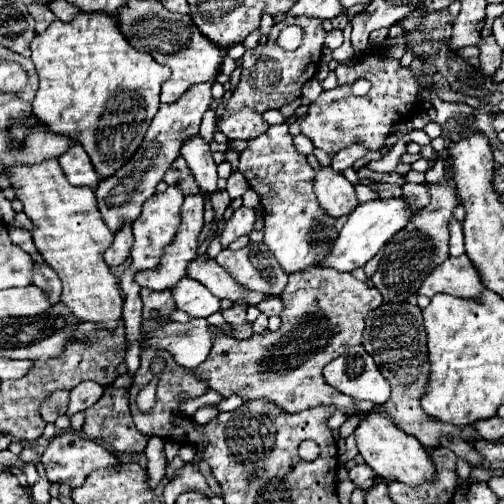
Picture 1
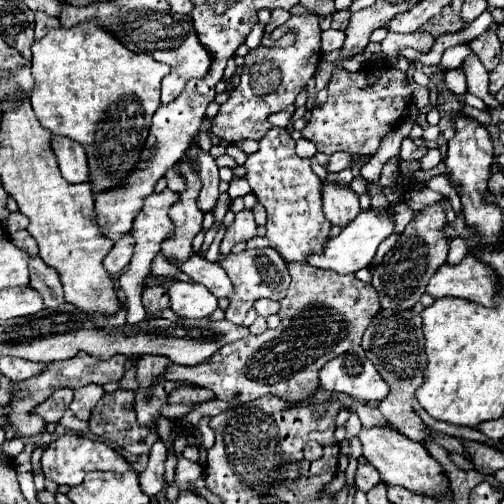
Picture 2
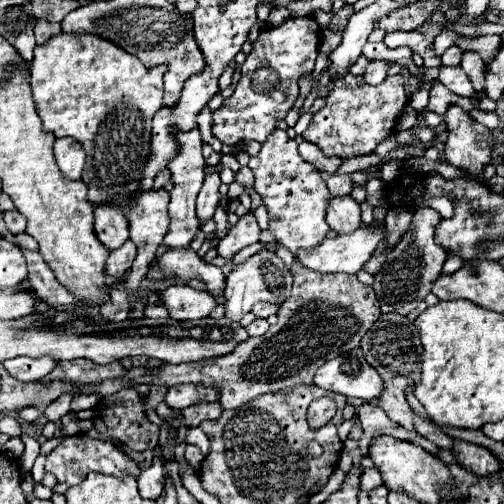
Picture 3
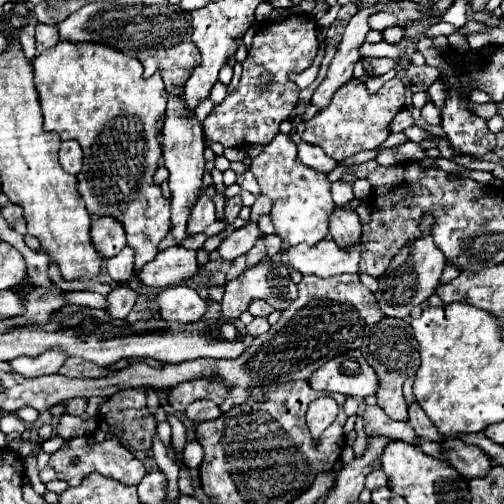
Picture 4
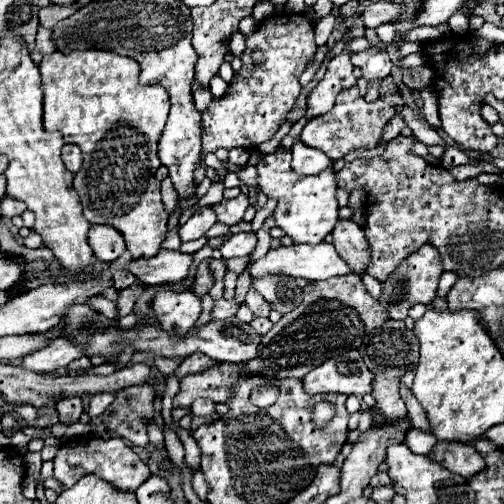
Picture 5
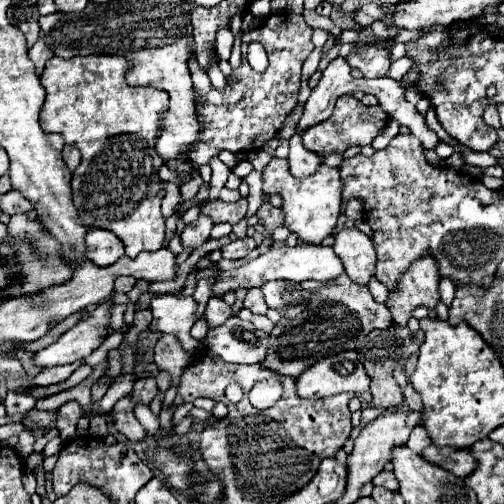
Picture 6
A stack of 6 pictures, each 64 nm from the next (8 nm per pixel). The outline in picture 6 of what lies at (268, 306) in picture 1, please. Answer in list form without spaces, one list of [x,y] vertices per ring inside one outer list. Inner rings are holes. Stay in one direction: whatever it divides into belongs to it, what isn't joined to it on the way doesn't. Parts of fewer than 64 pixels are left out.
[[[251,288],[248,290],[244,298],[244,306],[246,306],[248,310],[252,310],[254,314],[266,314],[266,312],[268,312],[268,306],[266,306],[260,288]]]

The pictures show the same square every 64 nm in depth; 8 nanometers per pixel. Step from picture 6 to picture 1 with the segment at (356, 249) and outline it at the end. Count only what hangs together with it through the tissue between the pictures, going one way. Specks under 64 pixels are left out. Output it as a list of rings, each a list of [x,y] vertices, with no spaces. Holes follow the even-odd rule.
[[[320,166],[312,184],[320,206],[334,218],[350,214],[358,206],[354,184],[350,184],[342,172],[336,172],[330,166]]]

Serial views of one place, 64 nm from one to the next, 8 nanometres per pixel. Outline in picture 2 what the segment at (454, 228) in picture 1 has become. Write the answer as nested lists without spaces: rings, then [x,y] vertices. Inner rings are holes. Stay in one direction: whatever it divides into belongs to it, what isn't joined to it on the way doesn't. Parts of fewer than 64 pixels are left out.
[[[460,236],[452,238],[452,240],[450,240],[450,254],[448,254],[448,264],[456,264],[456,262],[460,262],[460,260],[462,260],[466,254],[468,254],[466,242],[464,242]]]

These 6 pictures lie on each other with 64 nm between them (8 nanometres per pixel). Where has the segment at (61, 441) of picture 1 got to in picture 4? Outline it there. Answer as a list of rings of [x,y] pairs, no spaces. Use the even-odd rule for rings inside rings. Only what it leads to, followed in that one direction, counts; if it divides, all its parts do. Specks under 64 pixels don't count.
[[[92,436],[72,438],[72,440],[64,442],[64,446],[50,456],[48,464],[56,470],[58,480],[68,482],[70,486],[80,484],[82,478],[86,474],[90,474],[90,472],[100,472],[102,476],[120,480],[124,484],[138,484],[144,478],[144,474],[146,474],[142,462],[136,460],[116,438],[108,438],[108,440],[100,440],[100,442],[94,440]]]

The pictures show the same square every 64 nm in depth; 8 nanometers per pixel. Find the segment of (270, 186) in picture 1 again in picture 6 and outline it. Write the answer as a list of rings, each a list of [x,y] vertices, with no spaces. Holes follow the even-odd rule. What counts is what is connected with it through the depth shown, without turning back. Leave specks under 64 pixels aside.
[[[272,158],[266,168],[262,170],[264,178],[264,194],[282,196],[282,212],[284,212],[284,226],[298,236],[298,240],[306,244],[320,244],[326,236],[334,232],[338,214],[340,214],[340,202],[342,202],[342,182],[338,168],[322,166],[316,174],[308,178],[296,178],[288,172],[288,160]]]

